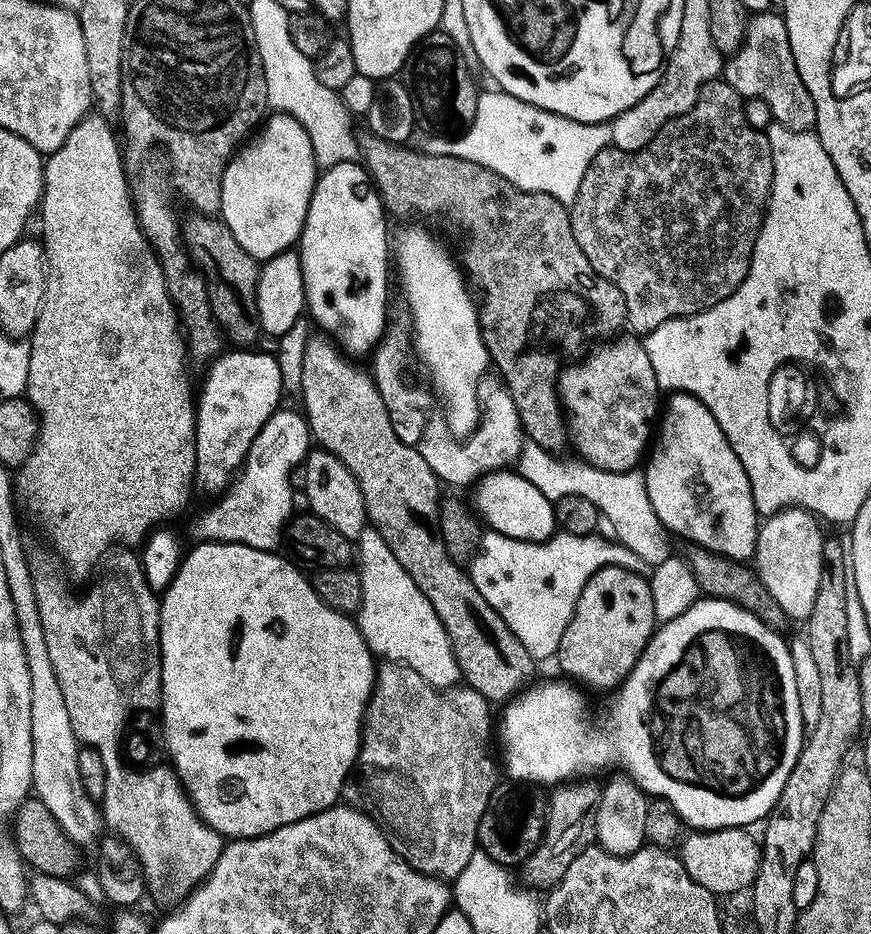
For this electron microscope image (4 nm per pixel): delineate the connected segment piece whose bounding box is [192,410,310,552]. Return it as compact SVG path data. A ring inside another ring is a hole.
M277 410L273 413L254 438L238 475L223 495L213 499L213 504L193 522L193 541L245 544L267 552L279 549L285 525L294 512L290 470L303 464L309 451L310 433L303 415L299 411Z

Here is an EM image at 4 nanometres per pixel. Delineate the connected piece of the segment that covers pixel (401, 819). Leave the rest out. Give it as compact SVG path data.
M384 662L376 669L376 683L372 686L372 696L368 700L368 709L364 711L364 726L360 730L360 754L358 757L358 776L360 772L360 784L364 787L364 800L368 803L367 815L371 816L376 827L383 832L388 844L403 860L415 870L427 876L434 876L445 882L455 881L457 876L466 870L470 858L478 851L476 839L476 827L482 818L484 809L489 807L488 795L496 788L496 764L488 753L488 735L494 732L494 716L490 702L482 694L467 686L453 686L443 692L427 684L414 670L410 670L404 664Z

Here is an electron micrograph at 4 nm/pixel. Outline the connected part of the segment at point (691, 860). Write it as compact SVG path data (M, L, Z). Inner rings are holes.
M719 828L713 832L693 831L683 837L678 848L678 855L684 864L686 874L698 882L698 886L706 886L717 897L723 898L731 892L751 889L754 875L754 850L748 841L749 833L742 828Z

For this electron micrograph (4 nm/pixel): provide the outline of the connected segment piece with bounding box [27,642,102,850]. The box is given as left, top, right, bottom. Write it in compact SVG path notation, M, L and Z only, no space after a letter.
M43 642L37 645L37 652L40 656L30 654L27 658L27 666L30 672L33 742L31 791L50 810L51 816L59 824L65 836L68 836L82 850L87 850L90 847L93 849L99 839L100 833L98 834L98 832L100 828L102 830L102 818L97 803L95 806L89 797L91 795L83 785L83 780L77 766L77 754L80 749L80 743L76 739L73 727L70 726L70 716L66 711L65 698L62 695L60 685L58 685L57 676L54 674L49 651Z

